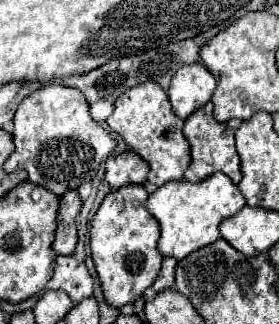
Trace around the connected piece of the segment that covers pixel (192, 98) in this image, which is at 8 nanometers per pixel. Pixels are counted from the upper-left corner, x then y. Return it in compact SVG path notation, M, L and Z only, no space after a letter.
M192 63L186 67L180 67L170 83L168 97L172 103L174 113L180 119L186 119L190 113L206 105L216 89L214 75L202 65Z

